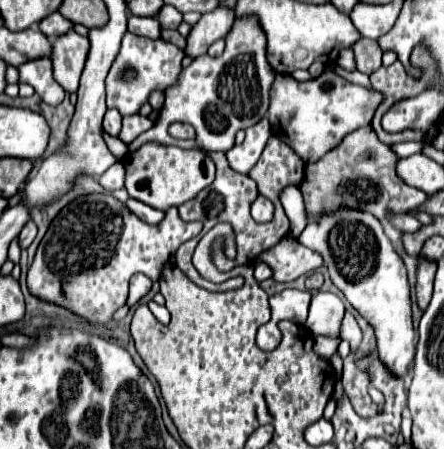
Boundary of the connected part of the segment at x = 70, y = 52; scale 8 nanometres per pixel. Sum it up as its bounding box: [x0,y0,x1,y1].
[51,31,89,93]

